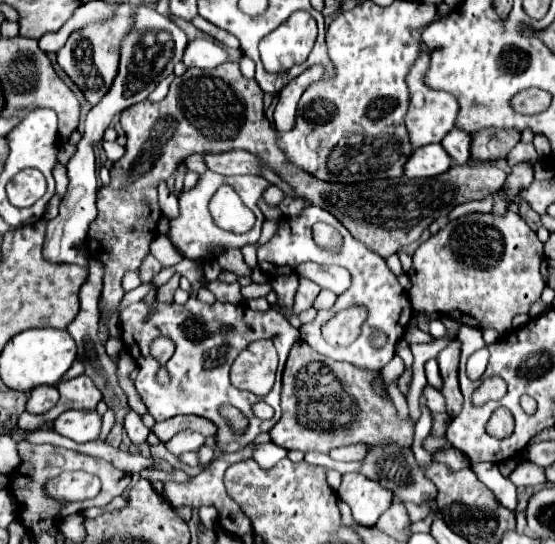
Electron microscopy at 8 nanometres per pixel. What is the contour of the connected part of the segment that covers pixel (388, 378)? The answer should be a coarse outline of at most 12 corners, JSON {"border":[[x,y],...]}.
{"border":[[394,357],[380,373],[386,385],[402,375],[404,363]]}

